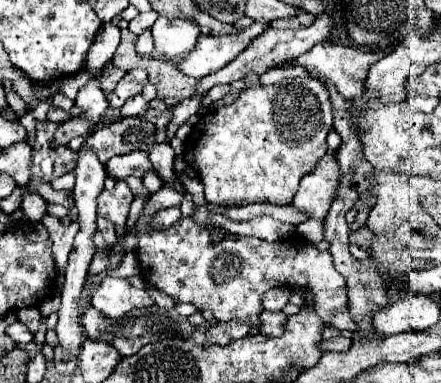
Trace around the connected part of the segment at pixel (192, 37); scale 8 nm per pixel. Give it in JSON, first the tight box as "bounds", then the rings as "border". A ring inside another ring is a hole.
{"bounds":[151,16,199,58],"border":[[[159,16],[151,28],[155,40],[155,52],[167,58],[183,56],[195,48],[199,38],[199,28],[189,20],[169,20]]]}

